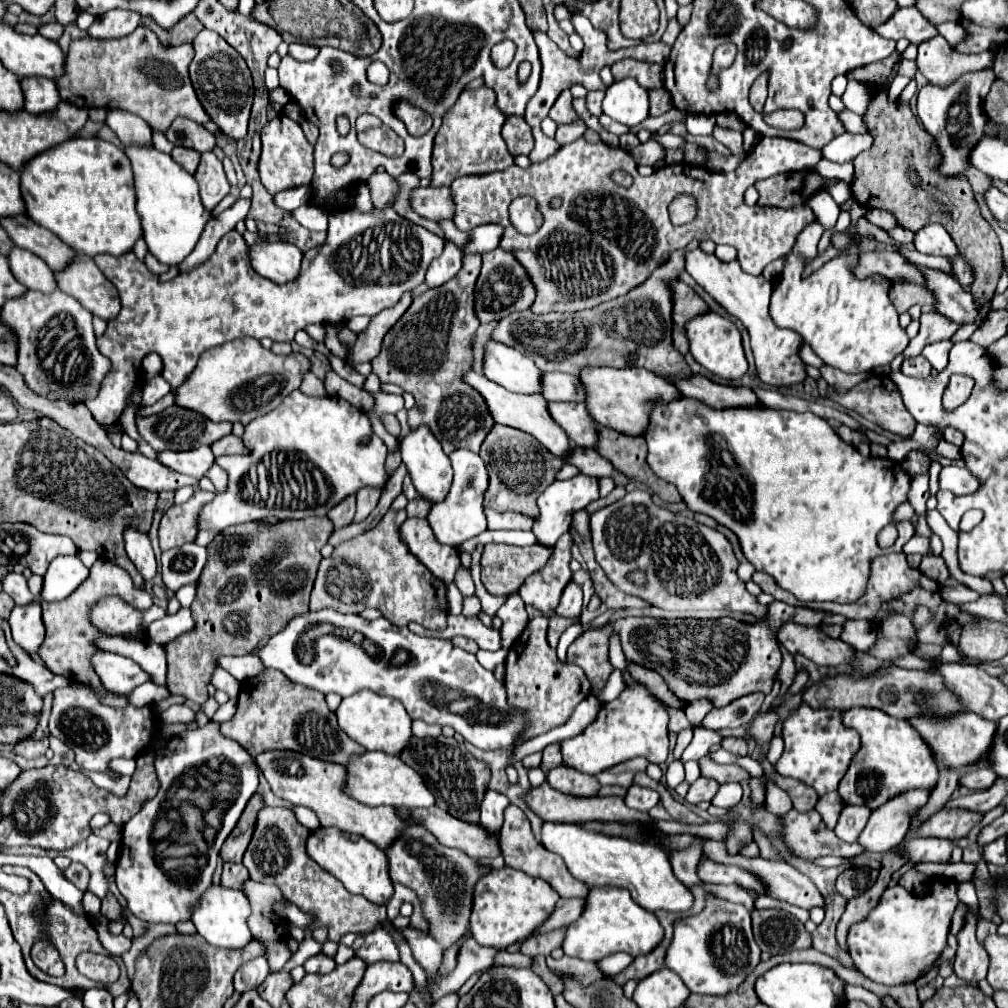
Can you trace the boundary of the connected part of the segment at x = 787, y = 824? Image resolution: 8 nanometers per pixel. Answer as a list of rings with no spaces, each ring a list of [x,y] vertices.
[[[791,808],[781,816],[781,840],[791,850],[793,856],[815,860],[821,856],[839,856],[853,858],[863,854],[863,846],[859,842],[847,844],[841,842],[833,830],[829,830],[821,818],[821,814],[813,808],[807,812],[799,812]]]

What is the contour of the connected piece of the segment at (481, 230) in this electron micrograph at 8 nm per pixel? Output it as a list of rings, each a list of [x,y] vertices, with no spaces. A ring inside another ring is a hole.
[[[499,224],[477,226],[475,230],[471,230],[471,240],[463,250],[465,250],[465,254],[469,254],[469,252],[477,252],[477,254],[489,252],[489,250],[499,246],[501,236],[503,236],[503,226],[499,226]]]

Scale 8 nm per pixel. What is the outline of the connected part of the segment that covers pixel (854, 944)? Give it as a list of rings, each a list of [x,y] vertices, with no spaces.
[[[935,880],[931,894],[921,898],[915,898],[901,886],[887,888],[867,920],[853,924],[849,930],[847,942],[855,968],[869,980],[885,986],[897,986],[917,978],[919,972],[931,966],[943,952],[955,906],[957,882]]]

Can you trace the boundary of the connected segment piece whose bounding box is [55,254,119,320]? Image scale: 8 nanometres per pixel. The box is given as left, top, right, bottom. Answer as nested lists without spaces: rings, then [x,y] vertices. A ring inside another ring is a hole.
[[[79,254],[79,262],[71,262],[71,268],[63,274],[55,274],[59,290],[71,294],[91,314],[111,320],[119,314],[119,296],[115,286],[95,266],[93,258]]]

